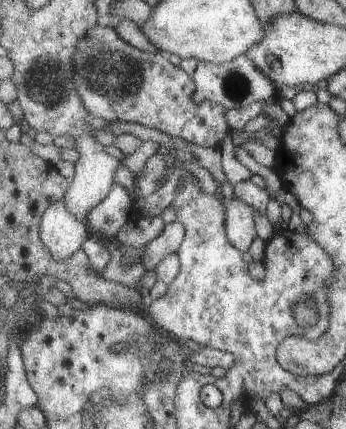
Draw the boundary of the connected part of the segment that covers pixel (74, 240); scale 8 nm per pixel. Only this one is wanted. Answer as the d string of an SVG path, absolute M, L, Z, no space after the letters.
M65 199L49 206L41 220L41 238L45 248L53 254L53 258L67 260L75 254L80 254L83 242L91 236L87 225L79 222L65 206Z

